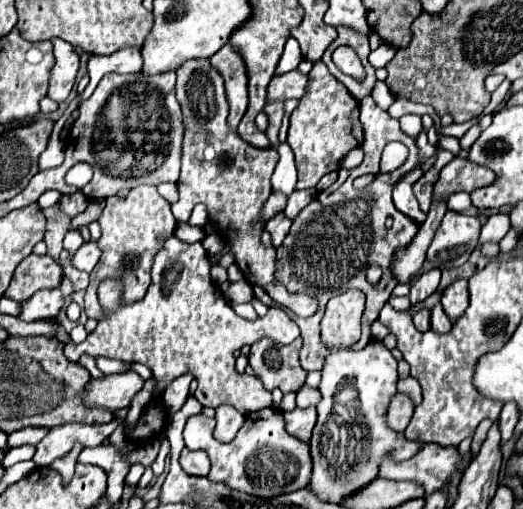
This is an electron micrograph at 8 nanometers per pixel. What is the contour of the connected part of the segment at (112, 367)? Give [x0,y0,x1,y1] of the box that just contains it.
[97,357,131,375]

